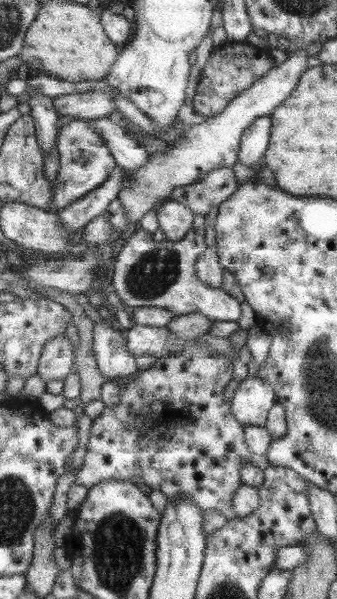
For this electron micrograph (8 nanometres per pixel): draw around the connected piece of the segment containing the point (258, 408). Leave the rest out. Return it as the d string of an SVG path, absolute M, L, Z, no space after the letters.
M250 376L240 384L232 405L234 416L244 426L260 426L265 428L269 422L269 414L277 405L274 388L260 376Z

